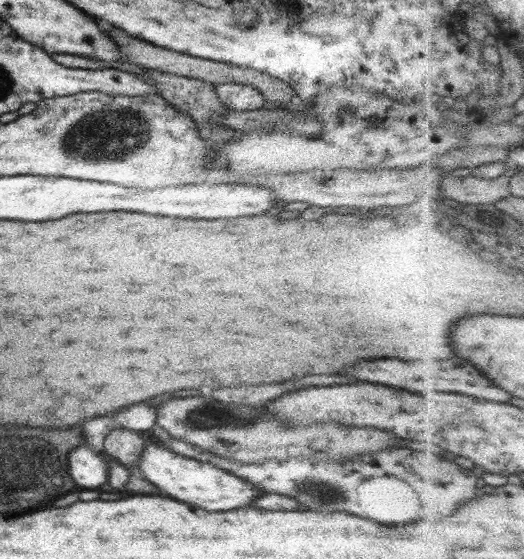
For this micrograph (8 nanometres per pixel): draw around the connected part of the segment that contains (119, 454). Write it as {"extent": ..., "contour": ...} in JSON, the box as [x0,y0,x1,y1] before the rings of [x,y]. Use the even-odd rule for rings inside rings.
{"extent":[102,429,146,470],"contour":[[[112,429],[105,437],[102,453],[126,465],[130,470],[134,470],[140,462],[144,445],[146,443],[141,432],[130,431],[130,429]]]}

